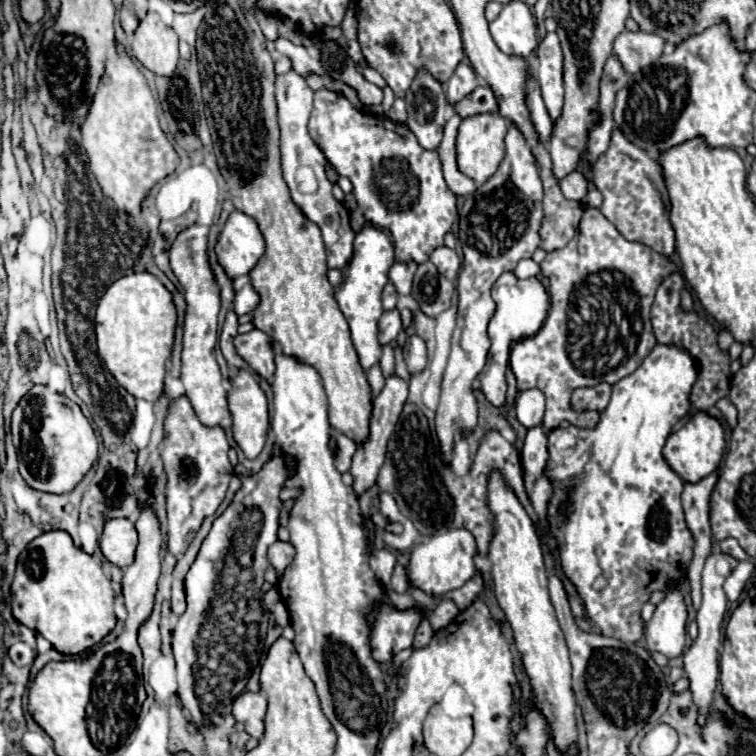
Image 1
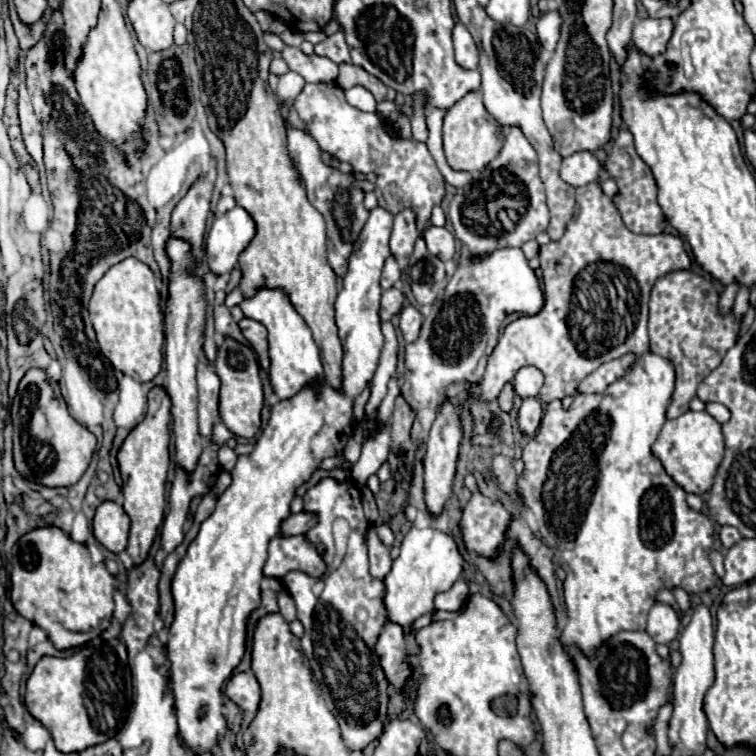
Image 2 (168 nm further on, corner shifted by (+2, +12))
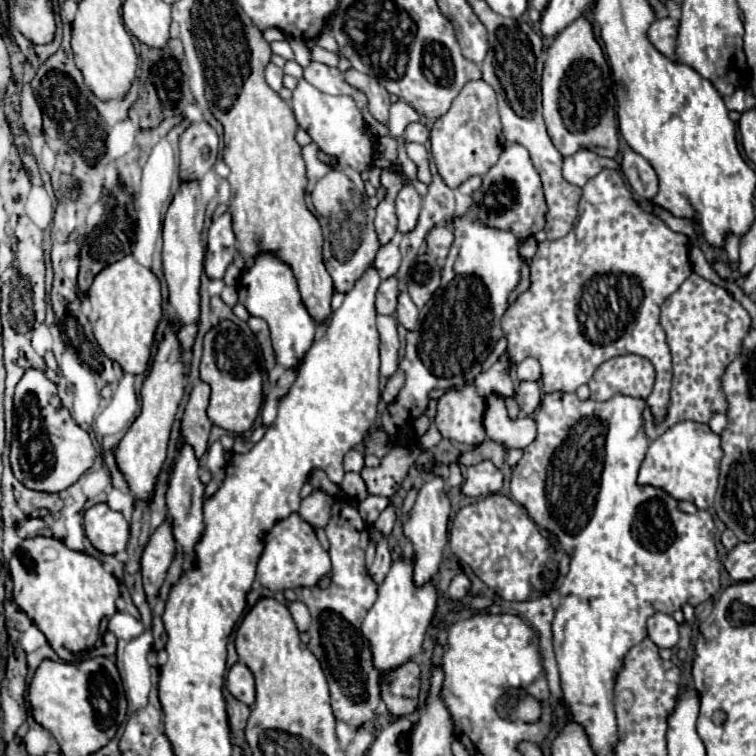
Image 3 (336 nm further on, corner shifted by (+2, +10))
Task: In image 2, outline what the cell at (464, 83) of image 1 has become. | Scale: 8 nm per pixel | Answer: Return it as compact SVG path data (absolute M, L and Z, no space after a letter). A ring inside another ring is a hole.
M462 22L454 24L452 30L452 40L454 40L454 50L456 50L456 62L462 68L474 70L478 66L478 46L472 40L472 34L468 32L468 28Z

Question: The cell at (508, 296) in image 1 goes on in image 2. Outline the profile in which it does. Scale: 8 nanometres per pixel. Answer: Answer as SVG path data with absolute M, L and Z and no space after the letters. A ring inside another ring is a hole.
M496 248L496 252L490 252L488 256L470 256L466 262L460 262L456 266L456 272L446 284L444 294L432 304L430 312L424 314L422 330L418 340L408 344L408 370L404 374L402 384L402 396L412 406L412 410L420 408L438 408L442 400L442 392L452 382L480 382L486 360L490 352L496 346L496 340L500 336L500 328L504 324L504 318L512 312L522 314L536 314L544 306L544 294L538 286L534 270L528 266L528 260L524 258L520 248Z

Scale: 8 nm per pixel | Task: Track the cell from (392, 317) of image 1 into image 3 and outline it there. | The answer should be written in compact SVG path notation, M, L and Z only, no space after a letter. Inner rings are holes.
M392 276L384 280L376 294L376 312L392 316L396 312L396 300L398 300L398 280Z

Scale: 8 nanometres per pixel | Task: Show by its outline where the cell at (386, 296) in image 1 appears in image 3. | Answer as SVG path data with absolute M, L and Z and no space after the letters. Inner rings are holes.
M392 242L388 246L382 246L376 254L374 266L376 266L382 280L388 280L390 276L394 276L400 268L400 250L398 250L398 246L394 246Z

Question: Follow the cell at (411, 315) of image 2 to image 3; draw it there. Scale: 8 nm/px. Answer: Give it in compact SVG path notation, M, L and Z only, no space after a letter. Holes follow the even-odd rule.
M402 292L400 296L398 296L398 308L396 308L396 318L398 318L398 322L406 328L406 330L416 330L416 322L418 322L418 308L416 308L416 304L412 302L412 298L406 294L406 292Z

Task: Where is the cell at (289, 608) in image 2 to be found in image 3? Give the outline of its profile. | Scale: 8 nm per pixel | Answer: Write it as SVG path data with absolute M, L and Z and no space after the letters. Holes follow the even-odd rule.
M296 600L296 602L290 602L290 604L288 604L288 610L290 610L296 626L298 626L300 630L306 630L306 628L308 628L308 608L306 608L302 602Z

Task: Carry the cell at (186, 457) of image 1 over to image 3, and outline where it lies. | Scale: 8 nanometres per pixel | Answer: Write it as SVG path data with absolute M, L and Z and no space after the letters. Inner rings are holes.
M166 518L162 526L152 534L144 558L142 558L142 576L144 576L144 592L148 596L148 602L156 598L166 572L170 568L170 562L176 554L176 540L172 534L172 520Z

